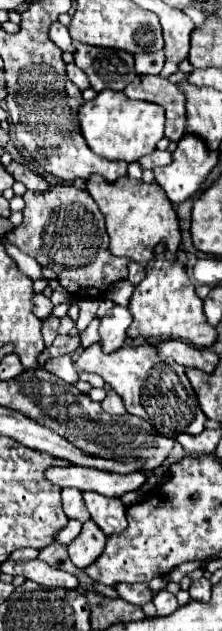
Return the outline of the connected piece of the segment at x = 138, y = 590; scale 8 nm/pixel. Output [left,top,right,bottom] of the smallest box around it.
[116,582,152,606]

